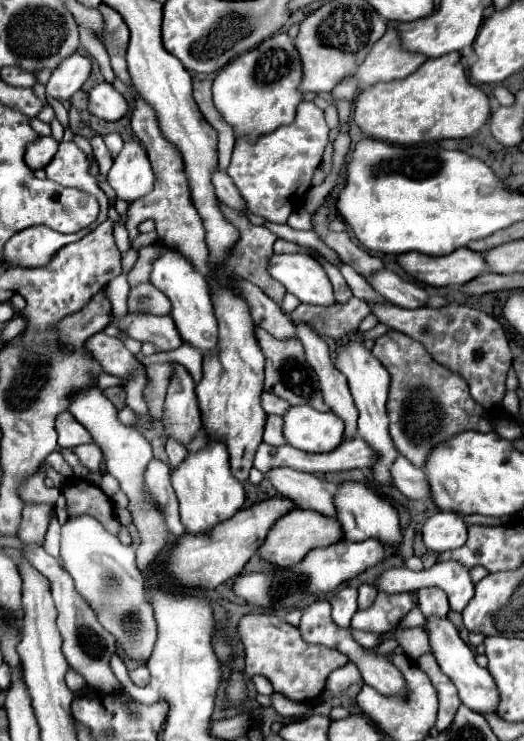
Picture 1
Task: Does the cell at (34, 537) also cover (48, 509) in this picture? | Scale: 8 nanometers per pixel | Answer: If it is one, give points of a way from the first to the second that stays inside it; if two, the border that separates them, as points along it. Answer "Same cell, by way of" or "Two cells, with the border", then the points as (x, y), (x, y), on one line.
Same cell, by way of (42, 523)

